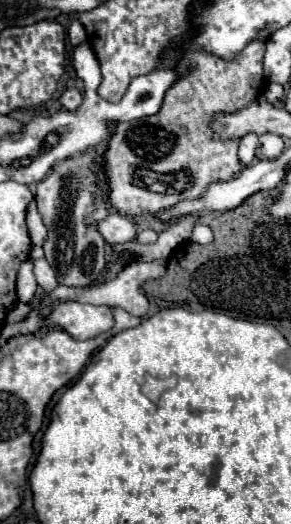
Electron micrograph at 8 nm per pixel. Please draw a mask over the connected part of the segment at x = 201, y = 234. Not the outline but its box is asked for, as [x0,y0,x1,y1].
[191,224,213,244]

